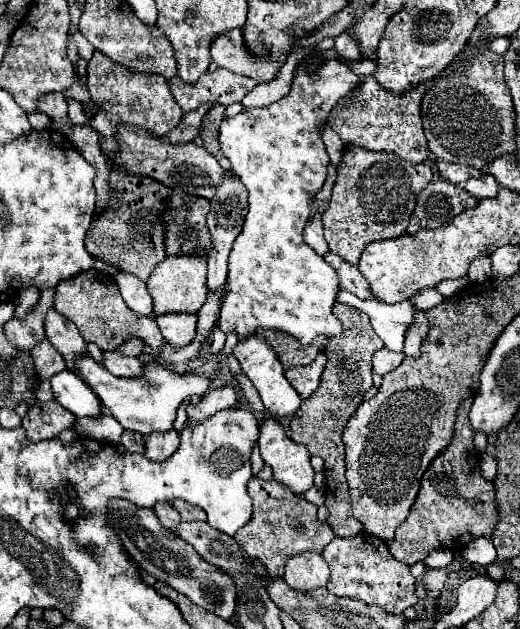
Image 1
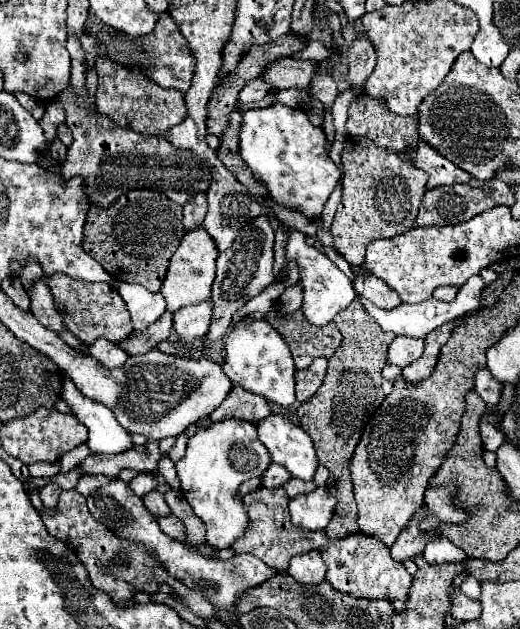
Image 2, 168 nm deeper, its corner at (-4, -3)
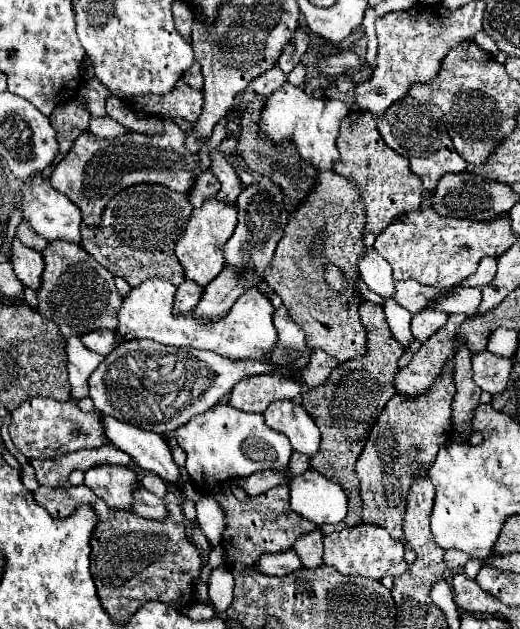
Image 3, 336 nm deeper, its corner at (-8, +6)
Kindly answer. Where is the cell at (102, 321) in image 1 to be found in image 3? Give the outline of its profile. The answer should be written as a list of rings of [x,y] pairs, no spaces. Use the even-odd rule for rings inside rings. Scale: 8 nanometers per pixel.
[[[68,242],[48,244],[42,252],[42,256],[44,256],[46,268],[42,274],[42,286],[38,290],[38,312],[46,320],[56,322],[60,332],[64,334],[64,338],[84,336],[84,334],[100,330],[100,328],[108,328],[108,330],[118,328],[118,308],[122,308],[122,296],[114,286],[114,276],[102,264],[98,264],[82,246],[68,244]]]

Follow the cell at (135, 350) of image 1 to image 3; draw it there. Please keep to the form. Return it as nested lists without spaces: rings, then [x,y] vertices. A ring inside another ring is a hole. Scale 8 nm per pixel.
[[[188,280],[182,282],[174,296],[174,314],[190,314],[200,296],[202,296],[202,288],[198,284]]]

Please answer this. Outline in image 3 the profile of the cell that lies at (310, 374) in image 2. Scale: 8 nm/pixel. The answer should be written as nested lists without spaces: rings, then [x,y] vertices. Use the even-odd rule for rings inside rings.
[[[314,350],[310,364],[306,368],[302,368],[302,382],[306,388],[316,388],[320,384],[326,382],[326,376],[338,366],[338,360],[328,356],[322,350]]]

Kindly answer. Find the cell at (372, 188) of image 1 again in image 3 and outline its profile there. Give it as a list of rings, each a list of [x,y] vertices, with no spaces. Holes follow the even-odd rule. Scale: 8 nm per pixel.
[[[350,112],[340,124],[340,136],[336,140],[340,160],[334,164],[334,172],[348,178],[360,192],[360,200],[366,210],[366,224],[362,232],[364,246],[374,246],[376,236],[394,222],[400,214],[420,210],[422,204],[422,180],[410,172],[410,162],[404,156],[398,156],[382,140],[374,116],[370,112]]]

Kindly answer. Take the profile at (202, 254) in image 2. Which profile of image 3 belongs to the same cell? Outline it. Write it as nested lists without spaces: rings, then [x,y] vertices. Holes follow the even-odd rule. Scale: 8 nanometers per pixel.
[[[214,198],[206,200],[200,208],[192,210],[188,226],[176,244],[176,256],[184,268],[186,280],[194,280],[200,288],[204,288],[222,272],[222,268],[224,268],[222,246],[232,236],[234,228],[236,228],[236,208],[218,204],[218,200],[214,200]]]

